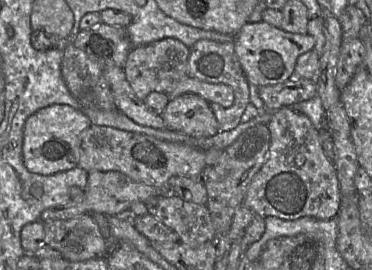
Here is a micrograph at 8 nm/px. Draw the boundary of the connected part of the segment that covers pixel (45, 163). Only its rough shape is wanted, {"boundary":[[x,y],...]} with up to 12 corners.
{"boundary":[[54,104],[23,124],[22,159],[35,174],[77,167],[90,119]]}

